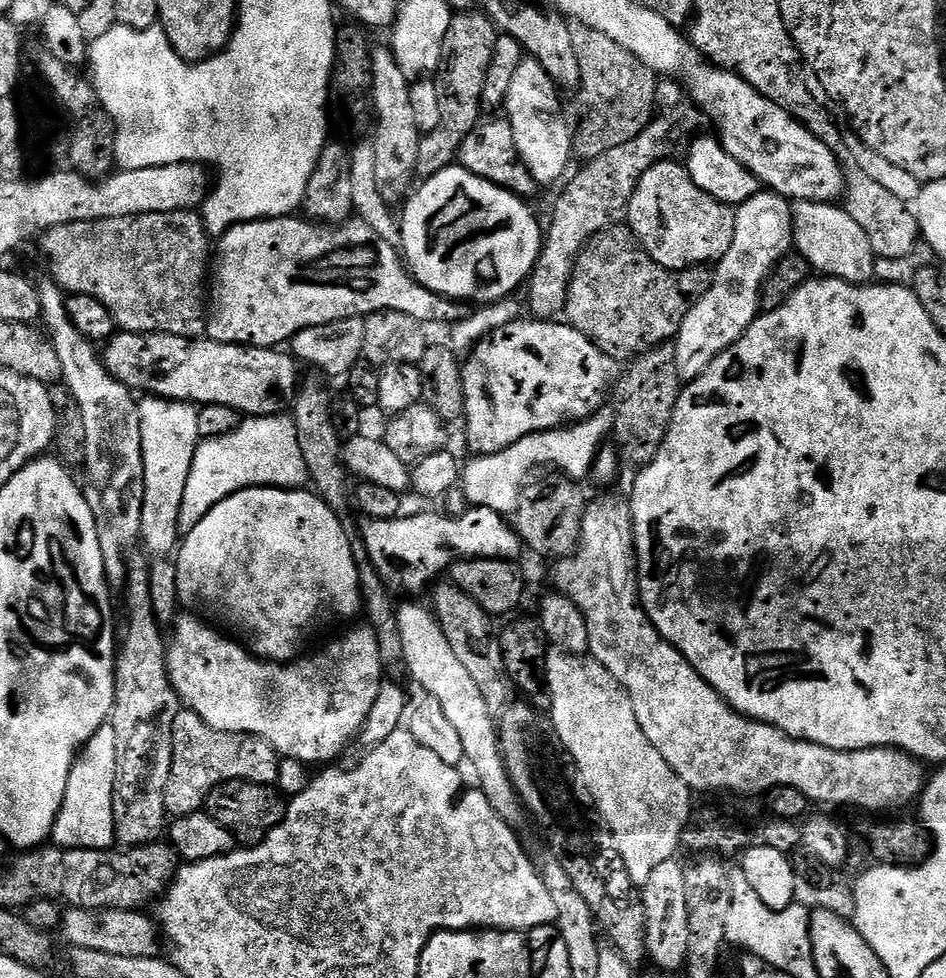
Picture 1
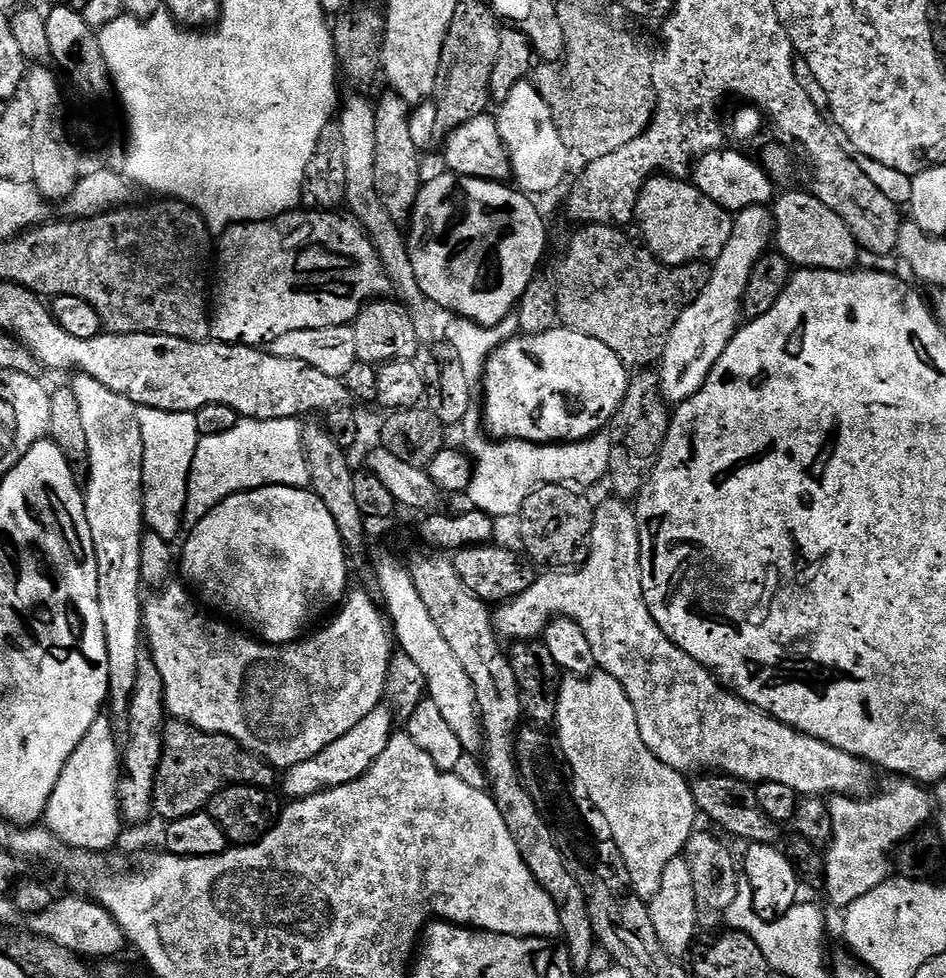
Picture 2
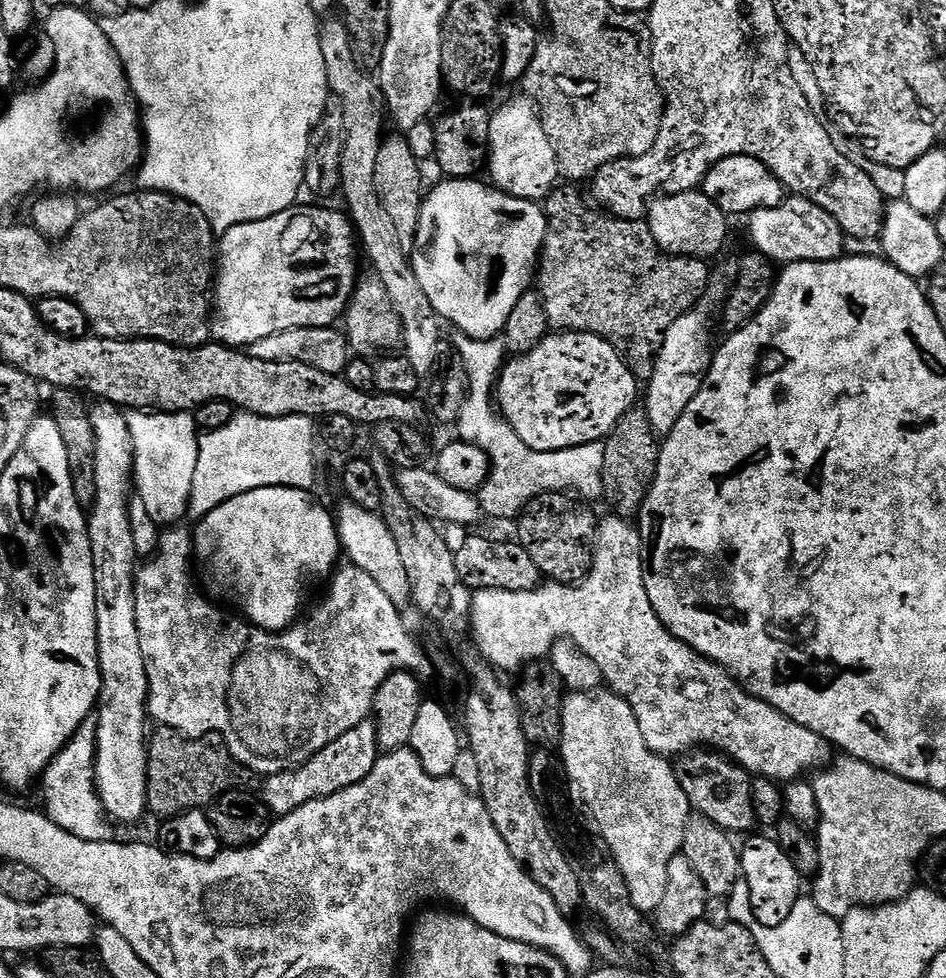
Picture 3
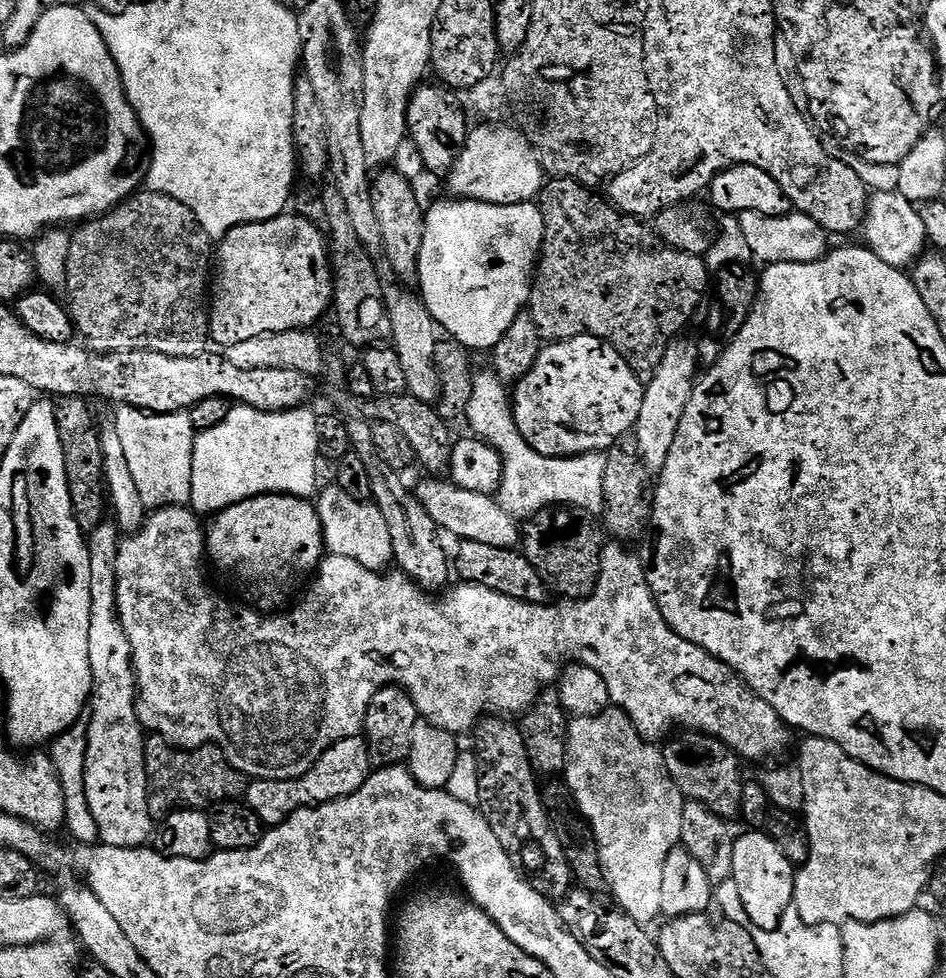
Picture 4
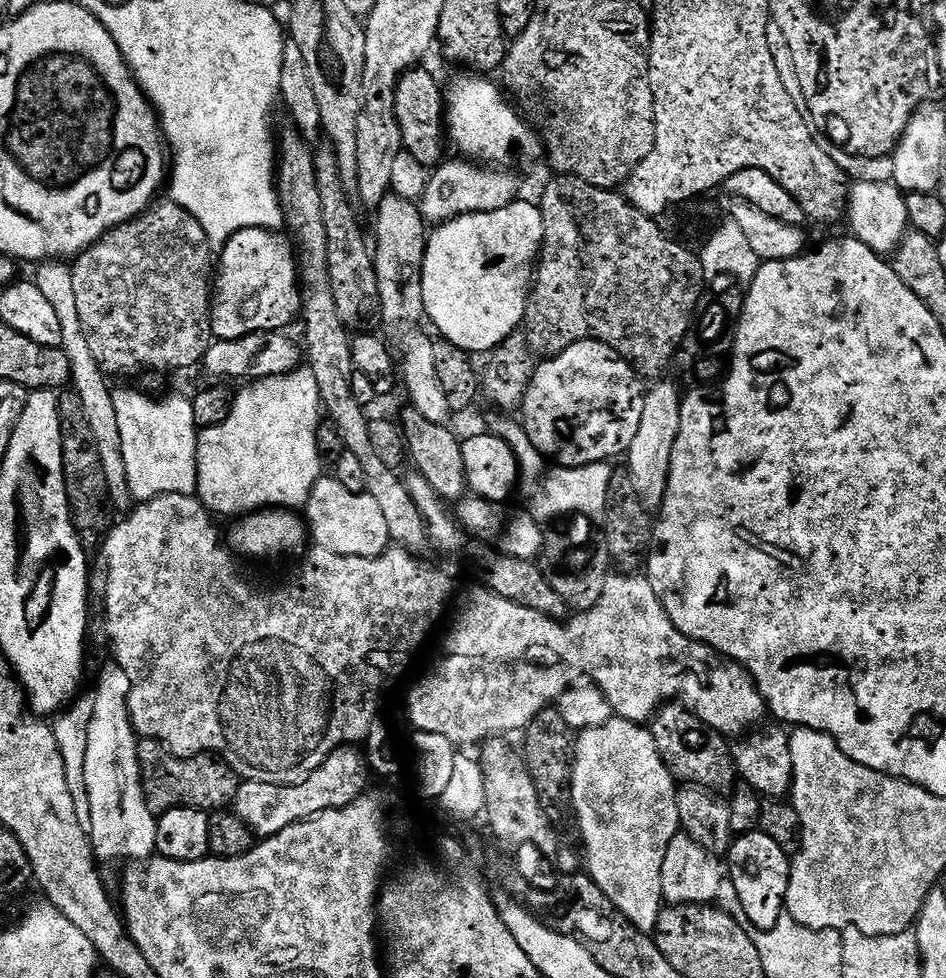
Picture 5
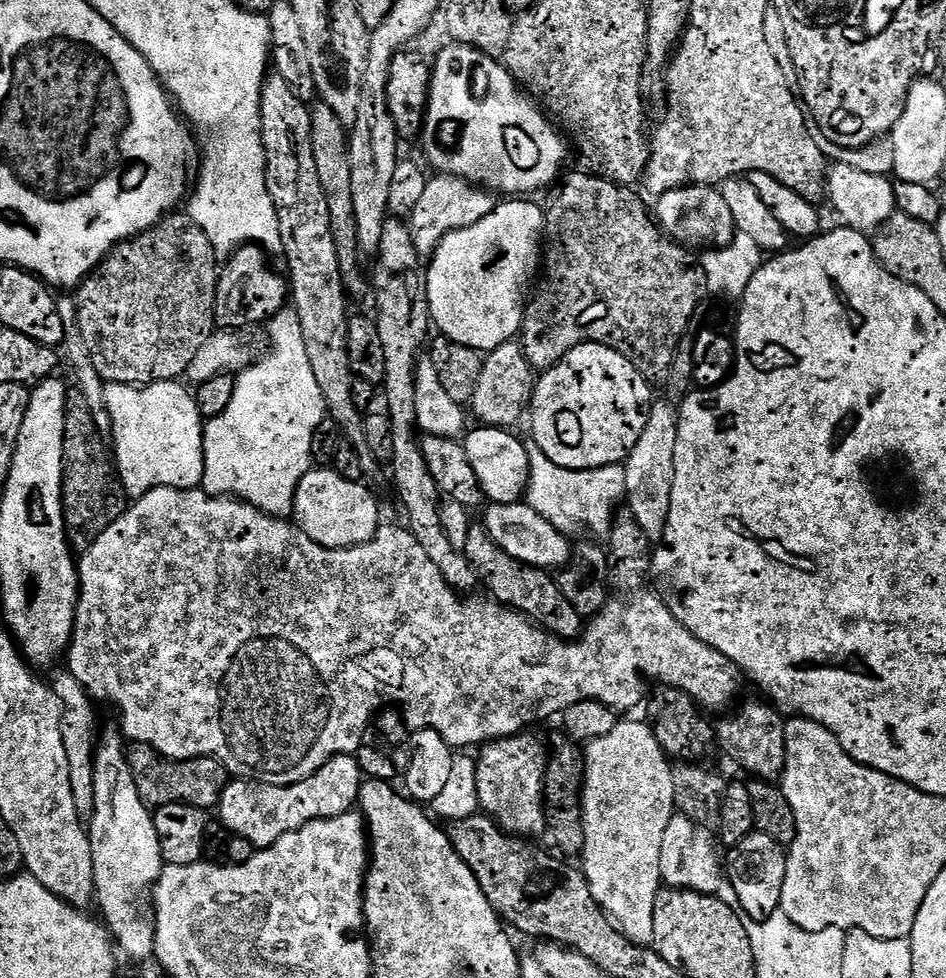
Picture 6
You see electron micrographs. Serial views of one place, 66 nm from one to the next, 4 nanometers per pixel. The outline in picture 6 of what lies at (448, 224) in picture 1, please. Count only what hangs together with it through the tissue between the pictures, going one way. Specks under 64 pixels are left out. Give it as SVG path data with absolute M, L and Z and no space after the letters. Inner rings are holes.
M508 198L503 202L497 203L496 209L482 222L474 222L474 226L468 226L462 230L456 230L446 234L442 238L440 245L436 247L430 259L426 264L426 275L428 278L428 310L430 320L433 325L440 327L439 331L447 336L449 340L458 342L462 346L475 348L481 354L487 354L494 351L498 346L509 343L519 333L520 326L524 322L524 310L526 307L526 295L524 296L524 283L528 280L528 272L537 271L538 265L542 260L542 241L545 239L544 234L544 208L541 205L531 204L528 198Z

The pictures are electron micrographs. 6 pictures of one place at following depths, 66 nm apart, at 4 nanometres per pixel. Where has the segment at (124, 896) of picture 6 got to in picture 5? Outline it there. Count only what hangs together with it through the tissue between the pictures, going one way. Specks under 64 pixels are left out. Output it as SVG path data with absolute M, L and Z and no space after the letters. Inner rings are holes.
M109 662L101 670L100 681L94 688L96 701L87 739L85 764L86 793L90 800L86 820L90 825L92 851L100 862L144 862L156 850L157 817L146 806L144 784L140 780L140 740L128 709L129 692L130 680L126 678L119 664Z

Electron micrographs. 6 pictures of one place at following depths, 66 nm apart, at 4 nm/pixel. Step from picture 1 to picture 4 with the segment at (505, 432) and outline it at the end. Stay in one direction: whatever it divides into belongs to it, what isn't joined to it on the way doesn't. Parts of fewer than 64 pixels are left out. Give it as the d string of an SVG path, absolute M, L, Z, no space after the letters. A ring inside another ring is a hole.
M575 336L541 347L532 369L514 385L512 417L525 444L543 456L607 453L635 429L644 389L614 346L593 336Z

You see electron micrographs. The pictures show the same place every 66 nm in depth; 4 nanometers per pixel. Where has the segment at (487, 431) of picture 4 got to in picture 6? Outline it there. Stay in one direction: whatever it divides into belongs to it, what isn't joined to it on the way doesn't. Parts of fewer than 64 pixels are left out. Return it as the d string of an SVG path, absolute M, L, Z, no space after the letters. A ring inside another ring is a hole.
M534 442L527 445L527 450L530 474L528 475L526 503L538 514L542 514L542 518L546 518L546 522L550 522L550 526L554 526L569 538L580 536L583 532L593 532L594 535L600 536L596 538L607 537L618 511L616 503L619 500L621 503L625 499L626 474L623 464L611 464L605 468L596 468L593 472L579 472L578 470L566 470L554 462L550 462L550 458L546 458L546 454L542 454L542 450Z

